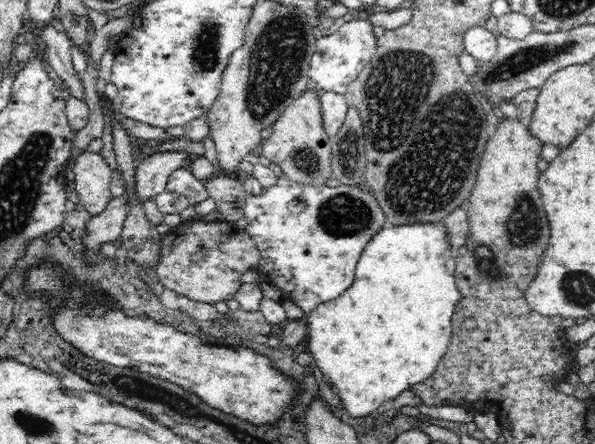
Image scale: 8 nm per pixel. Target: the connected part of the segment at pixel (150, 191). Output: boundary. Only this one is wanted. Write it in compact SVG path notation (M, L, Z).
M159 151L141 160L135 168L134 192L140 203L155 199L166 191L167 181L173 171L185 168L194 159L192 153L184 151Z

